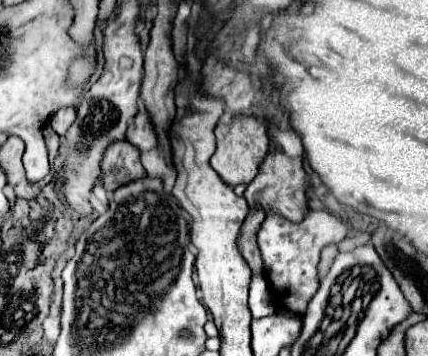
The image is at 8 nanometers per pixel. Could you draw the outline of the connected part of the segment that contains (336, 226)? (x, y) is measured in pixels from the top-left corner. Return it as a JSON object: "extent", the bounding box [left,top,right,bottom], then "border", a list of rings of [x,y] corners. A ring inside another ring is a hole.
{"extent":[258,211,346,313],"border":[[[308,211],[302,223],[290,223],[276,213],[268,213],[258,231],[258,245],[264,259],[264,271],[272,289],[276,307],[286,307],[304,313],[308,301],[318,289],[320,251],[330,243],[340,243],[346,237],[346,223],[328,211]]]}

